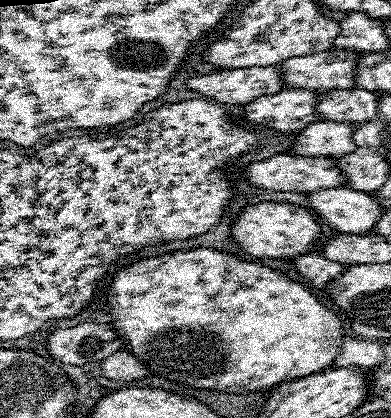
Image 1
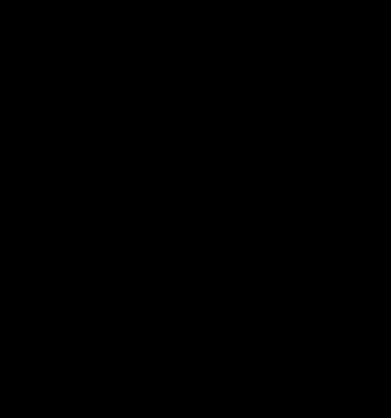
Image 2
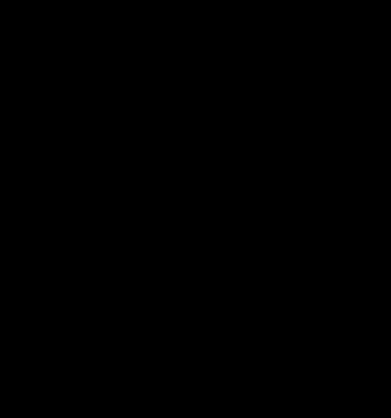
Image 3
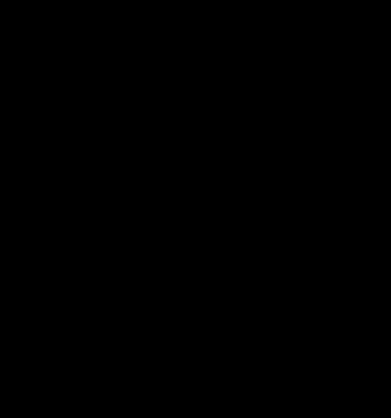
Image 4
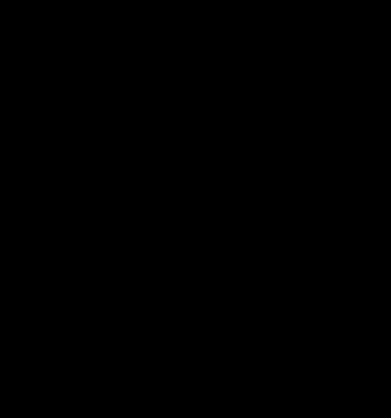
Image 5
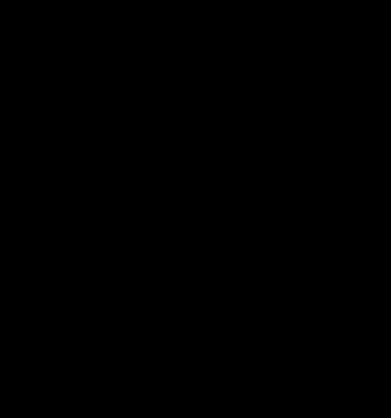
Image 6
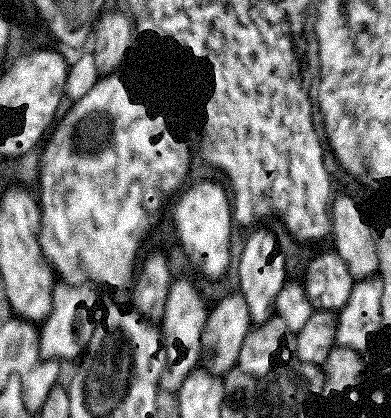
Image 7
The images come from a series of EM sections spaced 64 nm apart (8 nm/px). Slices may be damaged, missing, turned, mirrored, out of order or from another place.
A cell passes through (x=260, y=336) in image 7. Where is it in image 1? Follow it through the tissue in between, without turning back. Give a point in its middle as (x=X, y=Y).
(x=363, y=170)

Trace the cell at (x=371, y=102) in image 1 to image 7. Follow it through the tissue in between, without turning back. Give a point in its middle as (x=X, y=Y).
(x=316, y=335)

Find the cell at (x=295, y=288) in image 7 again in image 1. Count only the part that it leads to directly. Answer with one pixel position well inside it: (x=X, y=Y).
(x=323, y=138)

